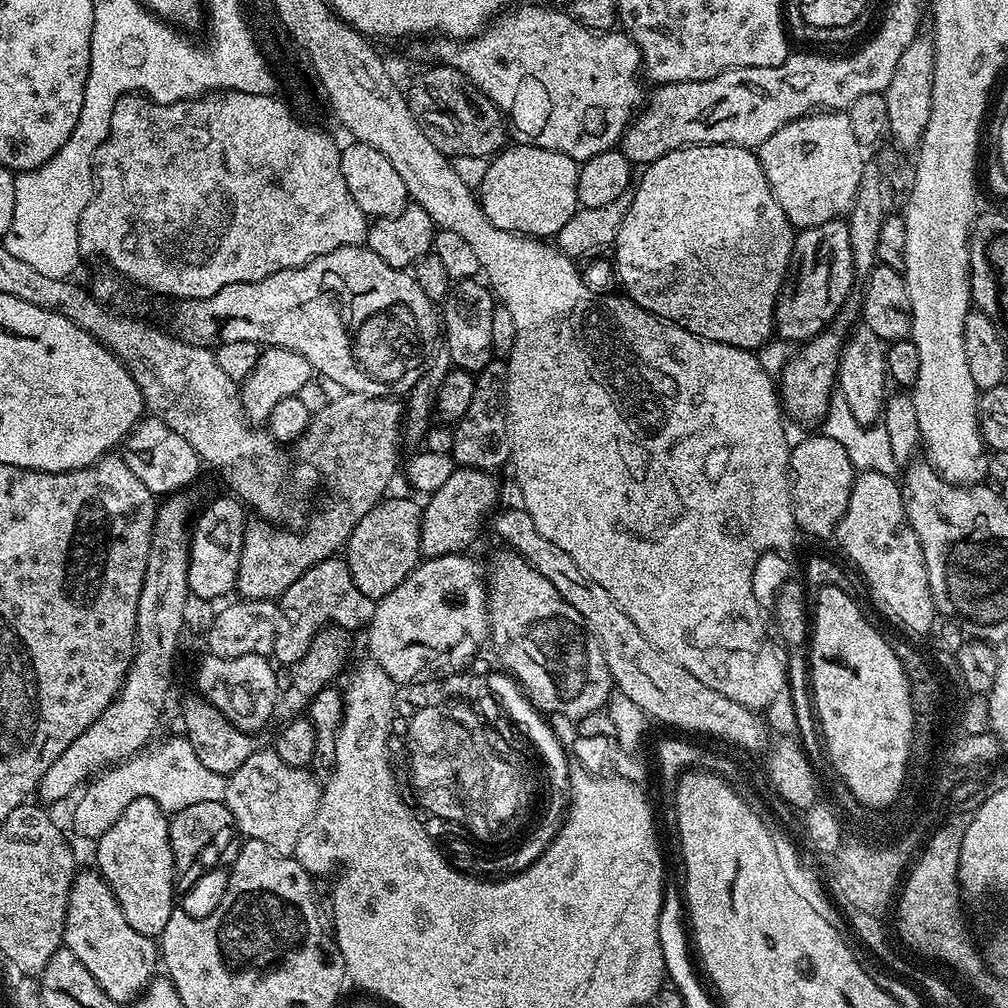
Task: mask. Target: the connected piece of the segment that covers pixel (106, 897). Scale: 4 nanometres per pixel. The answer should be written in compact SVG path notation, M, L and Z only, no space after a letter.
M77 871L76 877L72 879L62 944L71 950L78 962L82 962L82 966L86 966L86 970L90 970L90 974L94 974L94 982L98 982L98 986L102 986L102 990L106 990L106 994L110 994L117 1005L124 1006L135 1000L154 979L155 972L152 971L158 968L158 944L153 937L138 934L138 930L126 922L126 914L122 914L122 906L118 906L118 898L114 898L108 883L99 871L91 871Z

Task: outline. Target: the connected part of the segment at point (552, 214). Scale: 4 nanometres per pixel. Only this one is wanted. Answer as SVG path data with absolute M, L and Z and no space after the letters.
M513 143L491 157L486 178L478 189L480 207L484 216L498 230L519 232L521 236L552 238L570 222L578 201L577 161L554 150L542 150L533 144Z

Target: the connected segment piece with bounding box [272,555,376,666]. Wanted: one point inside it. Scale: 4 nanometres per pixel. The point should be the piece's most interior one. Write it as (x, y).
(326, 594)

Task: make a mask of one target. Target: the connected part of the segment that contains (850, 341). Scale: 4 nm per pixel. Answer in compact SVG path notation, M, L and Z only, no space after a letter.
M860 322L849 331L844 351L840 354L836 388L846 406L850 406L850 414L854 414L860 424L875 425L884 415L886 397L890 392L887 353L885 340L878 338L878 334L870 330L870 326Z

